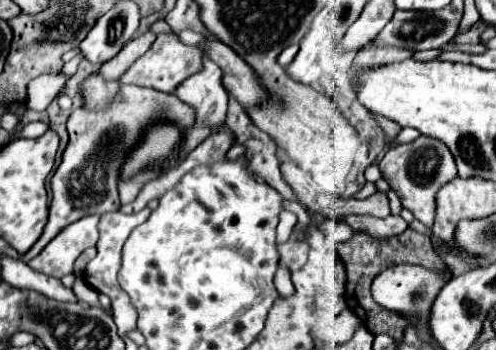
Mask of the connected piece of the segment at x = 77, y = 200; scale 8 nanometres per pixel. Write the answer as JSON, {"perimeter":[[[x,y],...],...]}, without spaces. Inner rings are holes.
{"perimeter":[[[122,85],[120,101],[112,103],[104,113],[88,113],[84,109],[76,109],[70,115],[68,119],[70,141],[62,155],[60,167],[50,179],[52,203],[48,213],[48,223],[44,227],[42,237],[34,243],[32,251],[28,251],[22,261],[28,263],[32,257],[36,257],[46,247],[46,243],[54,239],[56,233],[68,223],[90,213],[102,215],[108,211],[116,211],[120,207],[116,185],[118,185],[118,171],[124,163],[124,155],[140,139],[144,125],[158,119],[172,119],[178,125],[190,129],[196,123],[196,111],[192,111],[192,107],[188,107],[186,103],[180,103],[176,95],[160,93],[138,85]]]}

